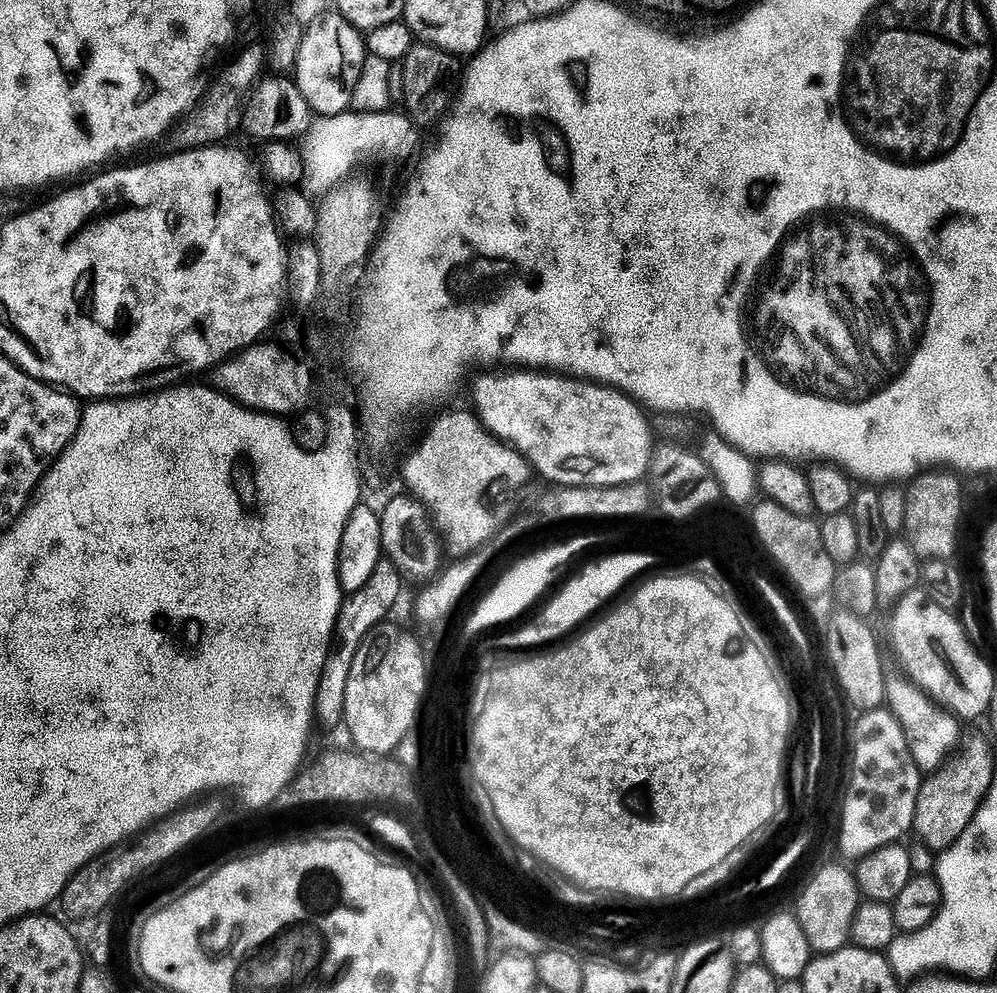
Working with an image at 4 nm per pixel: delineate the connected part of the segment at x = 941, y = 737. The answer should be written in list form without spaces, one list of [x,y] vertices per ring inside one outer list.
[[[889,675],[884,681],[886,708],[902,726],[902,734],[906,734],[906,742],[910,746],[910,754],[920,767],[921,773],[931,774],[957,747],[962,736],[962,724],[947,708],[942,708],[936,701],[931,700],[919,686],[903,675],[900,676]]]

